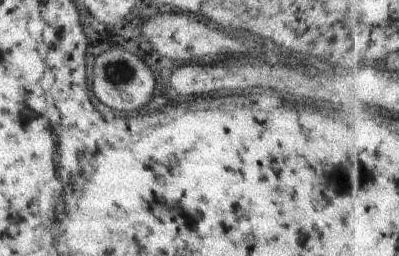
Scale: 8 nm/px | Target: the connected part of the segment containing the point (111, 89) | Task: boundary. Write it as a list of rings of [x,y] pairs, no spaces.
[[[106,51],[100,57],[96,57],[94,63],[94,77],[92,77],[92,91],[100,99],[100,103],[108,105],[110,109],[118,111],[138,111],[142,109],[154,93],[154,75],[152,71],[132,53],[128,51]]]

